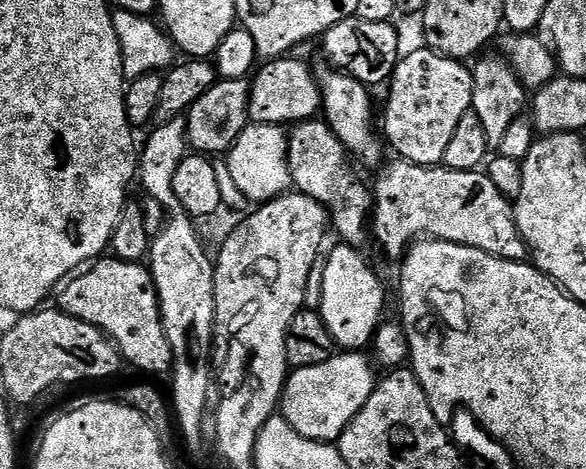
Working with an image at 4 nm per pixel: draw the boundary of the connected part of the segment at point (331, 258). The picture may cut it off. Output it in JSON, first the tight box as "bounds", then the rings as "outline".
{"bounds":[318,243,384,350],"outline":[[[337,243],[337,248],[328,256],[324,264],[324,273],[320,276],[320,305],[318,311],[326,322],[326,330],[330,330],[332,343],[340,350],[364,350],[373,343],[376,329],[382,323],[380,315],[384,312],[384,288],[376,277],[376,272],[364,261],[364,252],[351,244]]]}

